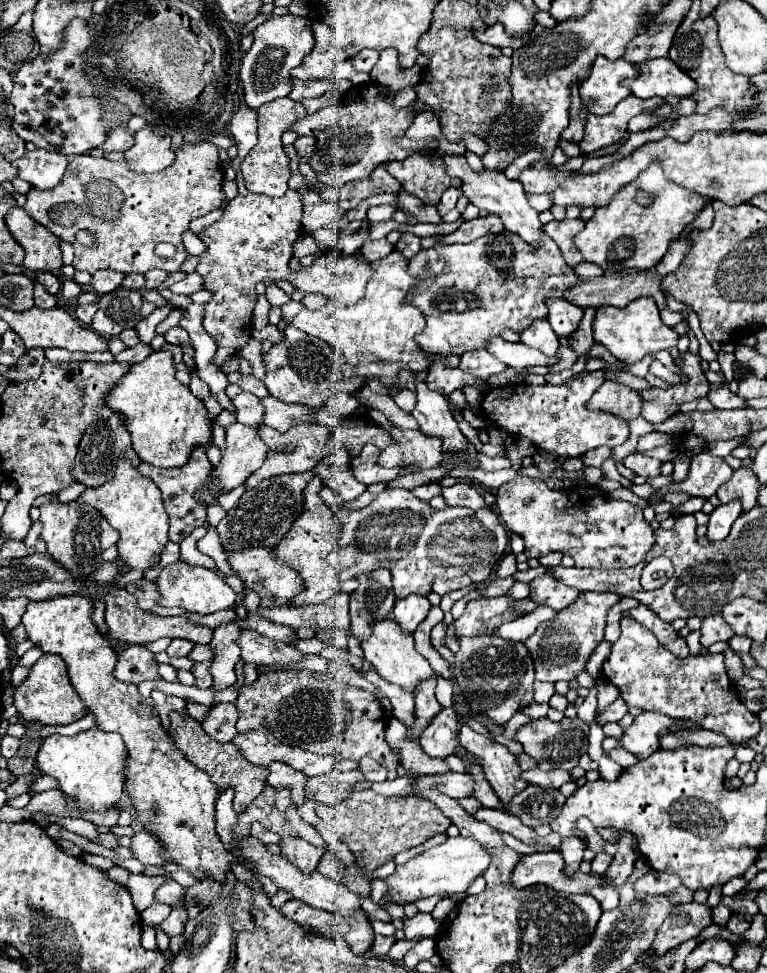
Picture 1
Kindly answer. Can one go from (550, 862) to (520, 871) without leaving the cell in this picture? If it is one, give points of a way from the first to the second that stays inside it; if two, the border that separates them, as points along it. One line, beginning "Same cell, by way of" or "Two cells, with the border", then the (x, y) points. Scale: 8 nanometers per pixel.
Same cell, by way of (525, 880)

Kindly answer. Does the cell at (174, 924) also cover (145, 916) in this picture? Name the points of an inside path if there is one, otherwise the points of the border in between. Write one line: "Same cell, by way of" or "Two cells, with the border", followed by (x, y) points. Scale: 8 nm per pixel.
Two cells, with the border (157, 928), (170, 915), (172, 907)

